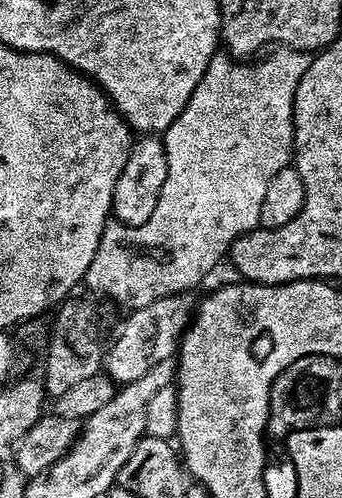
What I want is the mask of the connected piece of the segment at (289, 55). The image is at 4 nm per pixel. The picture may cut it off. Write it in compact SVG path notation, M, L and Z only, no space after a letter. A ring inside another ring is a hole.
M278 46L270 50L266 59L261 59L258 63L254 61L234 61L232 58L214 58L209 68L203 73L197 88L191 93L189 103L181 110L179 117L172 125L163 132L163 142L167 153L167 181L163 181L163 193L159 197L159 205L155 205L155 213L143 221L143 225L125 227L123 224L113 221L110 222L99 237L99 249L95 249L95 257L91 257L91 265L87 269L83 283L93 291L103 291L110 295L119 306L124 309L142 307L144 303L159 301L168 295L178 295L189 293L205 279L205 274L216 265L220 259L224 260L227 255L229 244L242 235L252 232L261 222L259 209L263 209L263 197L267 193L267 185L279 169L290 166L291 156L293 155L293 102L299 81L303 73L307 73L311 62L311 55L308 50L299 47Z

